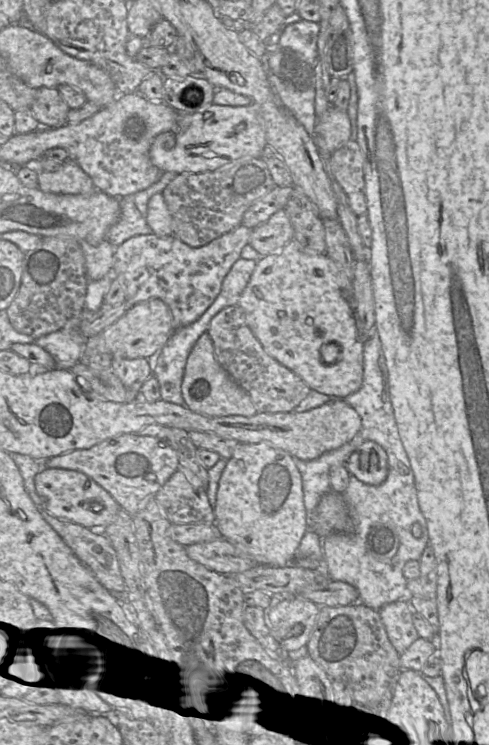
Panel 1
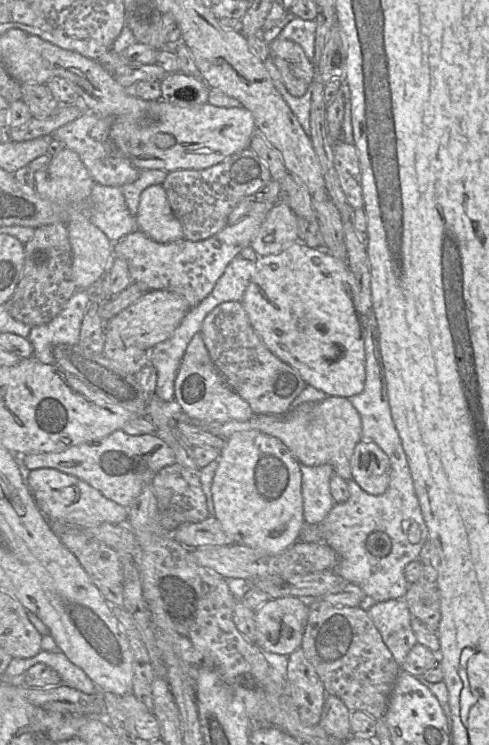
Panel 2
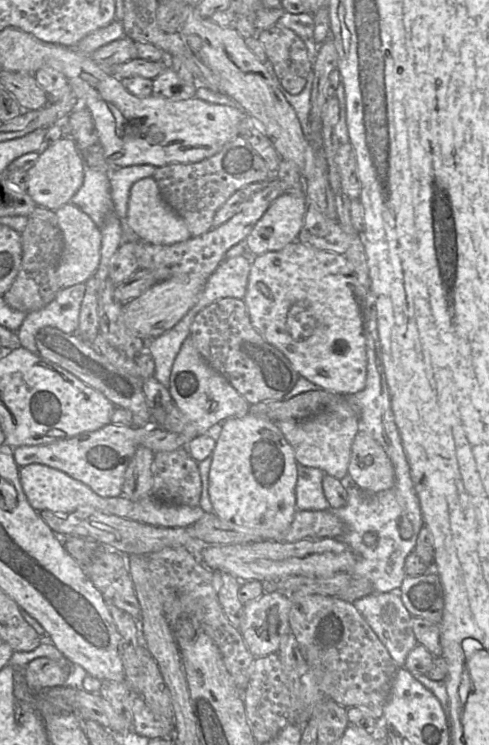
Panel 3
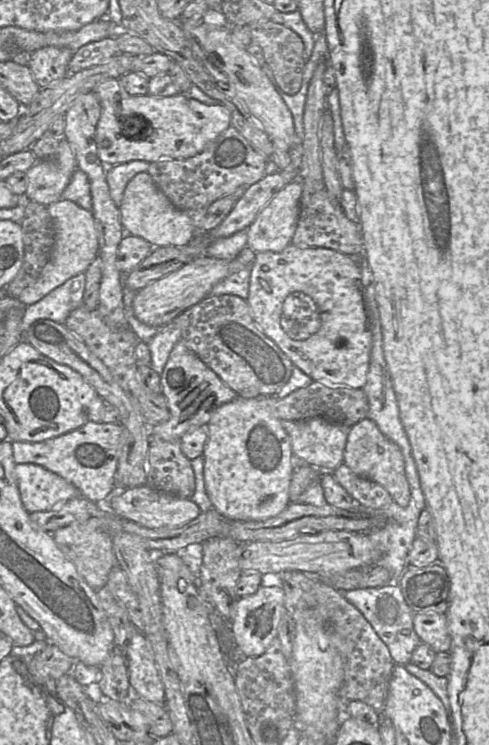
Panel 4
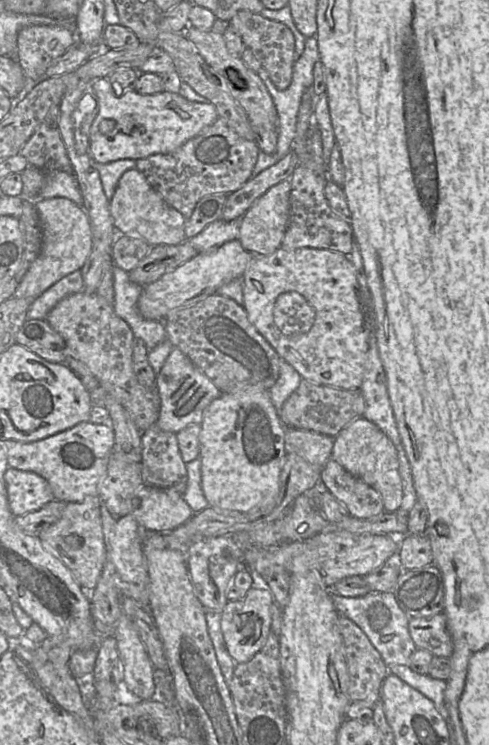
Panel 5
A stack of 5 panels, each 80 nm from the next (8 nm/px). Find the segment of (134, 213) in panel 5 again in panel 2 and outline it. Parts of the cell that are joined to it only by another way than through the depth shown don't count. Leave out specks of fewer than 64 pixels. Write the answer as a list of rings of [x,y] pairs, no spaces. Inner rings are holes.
[[[151,185],[141,193],[135,218],[138,229],[158,243],[184,239],[182,225],[174,215],[162,185]]]

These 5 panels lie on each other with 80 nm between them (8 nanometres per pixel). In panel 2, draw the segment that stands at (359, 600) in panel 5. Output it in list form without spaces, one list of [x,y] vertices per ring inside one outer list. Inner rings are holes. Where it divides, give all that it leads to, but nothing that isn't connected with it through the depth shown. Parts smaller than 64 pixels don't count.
[[[393,599],[372,604],[367,613],[396,663],[401,666],[417,644],[408,606],[403,599]]]

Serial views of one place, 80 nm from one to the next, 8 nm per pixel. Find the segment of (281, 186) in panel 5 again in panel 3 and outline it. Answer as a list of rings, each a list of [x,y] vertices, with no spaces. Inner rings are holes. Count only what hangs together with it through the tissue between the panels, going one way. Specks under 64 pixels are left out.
[[[304,191],[284,192],[275,199],[246,238],[254,255],[280,251],[297,241],[304,223],[307,200]]]

